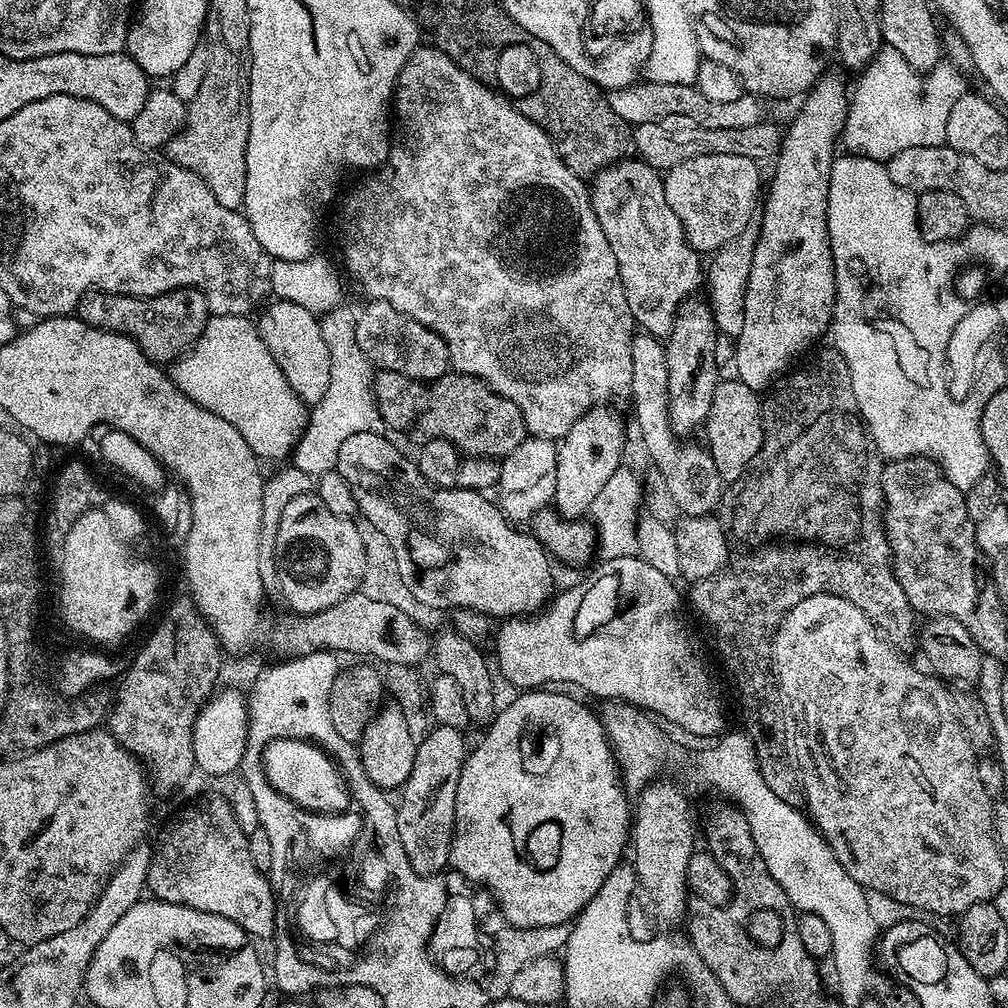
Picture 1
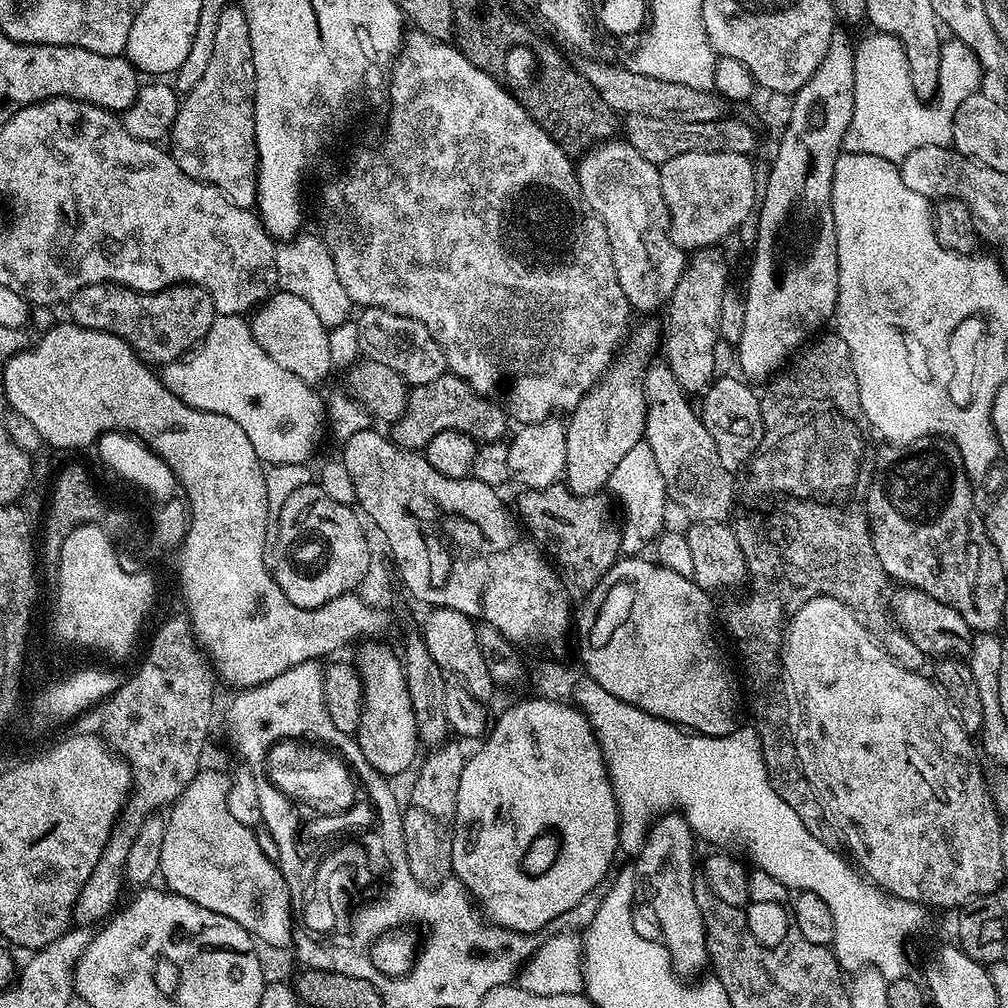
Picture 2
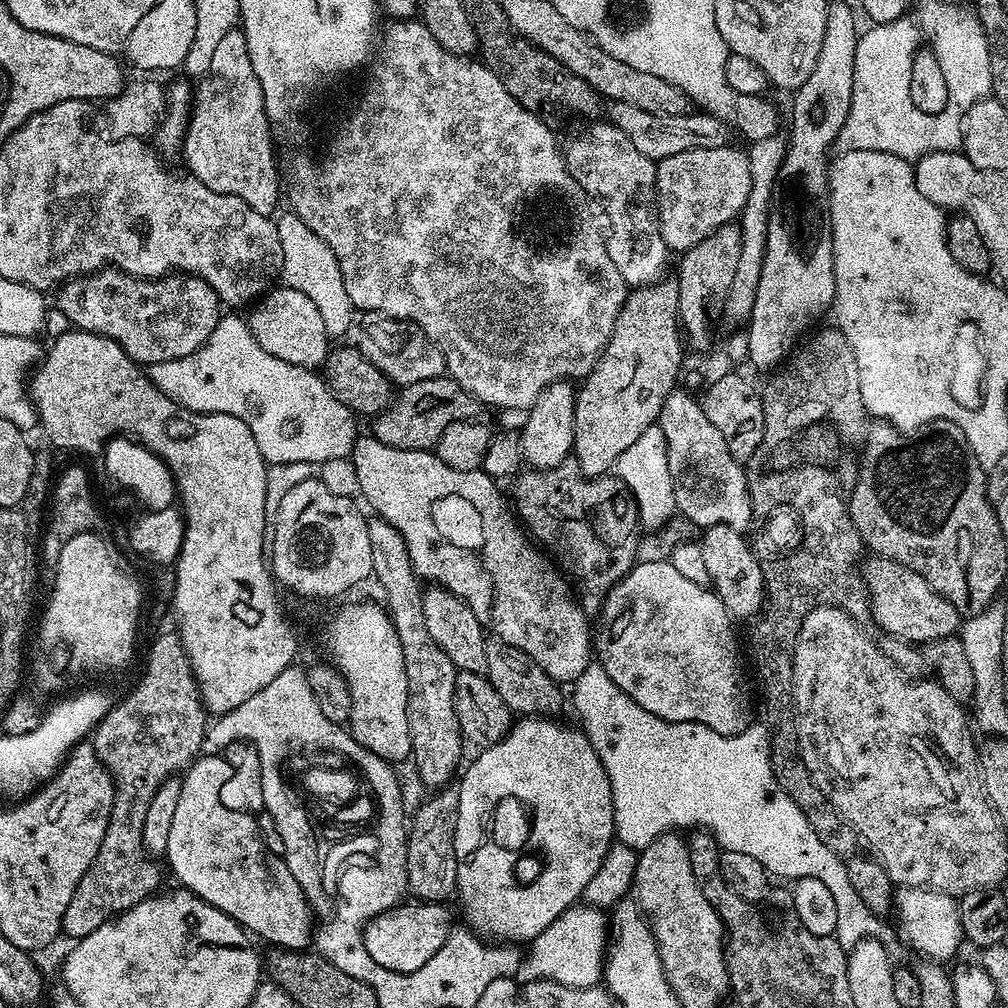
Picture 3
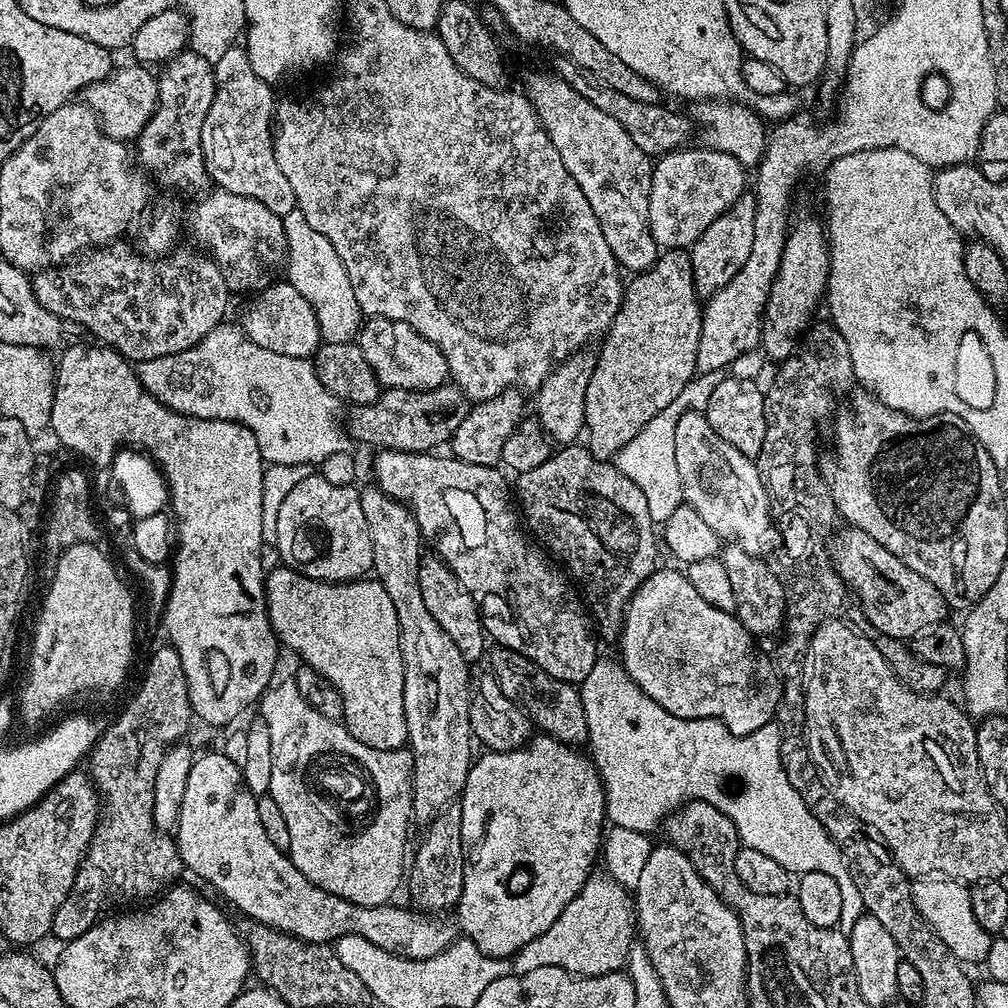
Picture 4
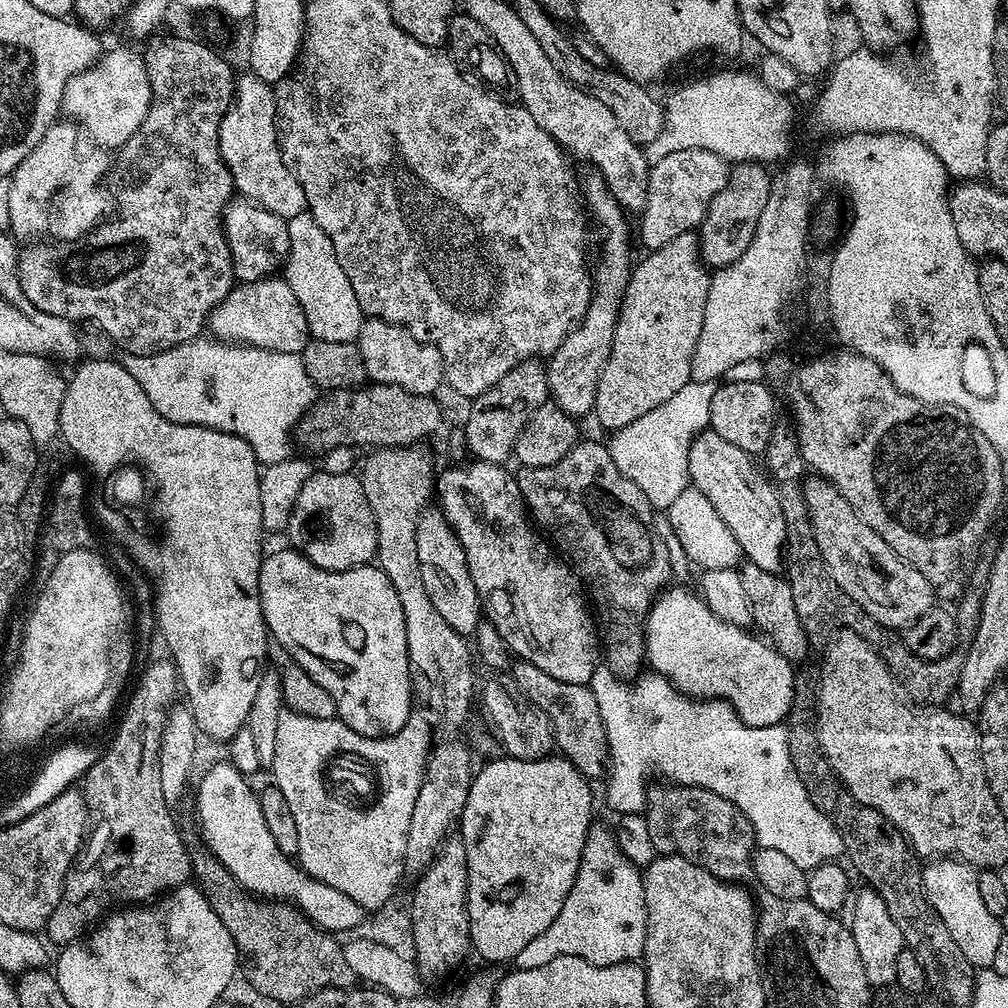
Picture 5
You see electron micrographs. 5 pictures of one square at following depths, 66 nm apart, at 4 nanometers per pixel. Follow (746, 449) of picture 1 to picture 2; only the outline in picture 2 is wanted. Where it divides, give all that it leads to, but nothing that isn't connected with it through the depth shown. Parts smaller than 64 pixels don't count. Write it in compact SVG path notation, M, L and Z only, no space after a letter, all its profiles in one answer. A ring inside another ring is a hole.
M729 374L713 379L702 393L704 401L698 404L698 415L704 421L706 430L710 430L714 446L718 446L718 458L722 458L722 466L726 466L728 472L736 474L752 457L758 442L762 442L764 423L757 389L755 392L751 383L743 379L735 380L734 377L735 375Z

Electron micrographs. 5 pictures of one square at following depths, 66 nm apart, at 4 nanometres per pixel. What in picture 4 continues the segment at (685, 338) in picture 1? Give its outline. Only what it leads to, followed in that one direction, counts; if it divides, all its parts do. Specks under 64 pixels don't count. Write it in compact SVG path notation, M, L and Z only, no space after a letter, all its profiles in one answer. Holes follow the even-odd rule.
M745 194L734 202L728 210L722 213L702 233L691 246L692 273L694 274L694 286L696 295L701 298L713 296L750 258L750 246L754 246L754 214L756 213L755 195Z

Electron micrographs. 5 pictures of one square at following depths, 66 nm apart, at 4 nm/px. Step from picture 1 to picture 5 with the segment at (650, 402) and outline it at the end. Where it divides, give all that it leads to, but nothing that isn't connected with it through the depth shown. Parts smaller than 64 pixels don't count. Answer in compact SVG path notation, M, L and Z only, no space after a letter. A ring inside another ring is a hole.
M705 430L693 438L690 446L689 481L691 487L697 488L702 494L706 494L706 498L712 503L718 518L722 518L722 522L726 524L730 534L734 534L747 563L762 566L762 570L767 572L779 573L782 568L782 549L785 547L783 512L779 506L777 489L768 485L769 477L763 471L760 473L752 465L752 460L753 457L749 453L738 450L738 446L726 442L726 438L718 438L716 432Z

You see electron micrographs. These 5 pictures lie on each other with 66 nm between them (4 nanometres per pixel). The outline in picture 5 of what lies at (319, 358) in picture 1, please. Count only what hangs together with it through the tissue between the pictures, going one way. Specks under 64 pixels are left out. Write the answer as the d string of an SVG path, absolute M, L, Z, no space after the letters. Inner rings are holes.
M284 278L237 283L230 295L213 310L207 327L210 332L212 328L211 335L217 340L279 352L303 353L310 339L306 314Z

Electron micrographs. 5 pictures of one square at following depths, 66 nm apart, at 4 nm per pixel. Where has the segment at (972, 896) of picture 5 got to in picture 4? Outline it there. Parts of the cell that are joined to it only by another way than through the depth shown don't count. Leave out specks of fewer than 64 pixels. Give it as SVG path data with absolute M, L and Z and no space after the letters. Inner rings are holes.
M937 876L917 879L911 885L912 901L916 911L920 913L941 942L961 963L983 963L987 959L993 939L991 933L982 930L982 926L978 925L978 920L974 918L969 887L961 881Z

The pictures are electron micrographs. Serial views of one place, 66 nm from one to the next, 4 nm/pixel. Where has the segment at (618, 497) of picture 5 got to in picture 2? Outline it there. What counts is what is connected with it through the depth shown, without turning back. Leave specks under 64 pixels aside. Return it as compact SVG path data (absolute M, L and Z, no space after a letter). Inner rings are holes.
M563 482L547 484L545 488L524 490L521 493L519 519L527 535L561 569L564 567L572 575L572 580L578 587L584 588L583 590L595 588L607 577L608 571L622 552L621 529L616 520L612 521L612 508L606 498L608 496L576 496Z

